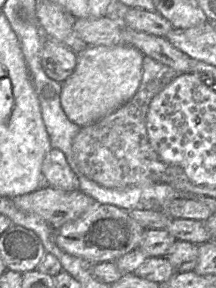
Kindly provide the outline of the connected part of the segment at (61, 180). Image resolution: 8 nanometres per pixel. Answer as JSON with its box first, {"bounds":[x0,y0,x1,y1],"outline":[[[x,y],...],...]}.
{"bounds":[42,148,79,191],"outline":[[[52,148],[45,156],[42,163],[42,174],[46,185],[64,191],[79,190],[78,176],[59,149]]]}

